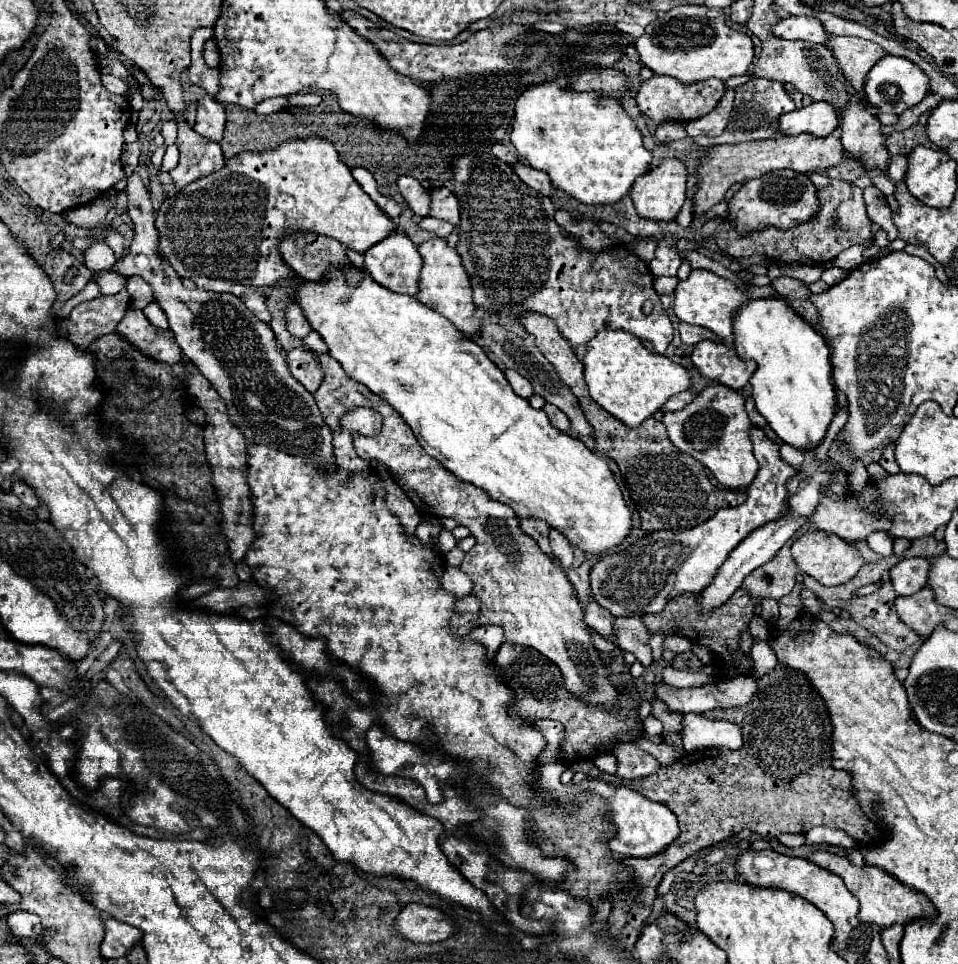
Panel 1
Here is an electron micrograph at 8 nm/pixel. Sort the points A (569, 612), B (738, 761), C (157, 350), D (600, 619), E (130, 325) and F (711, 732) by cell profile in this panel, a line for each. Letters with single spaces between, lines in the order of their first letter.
A
B
C E
D
F

